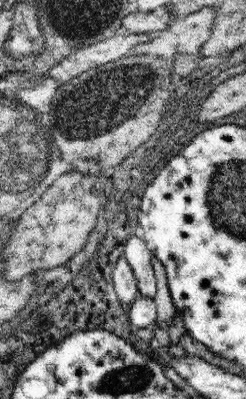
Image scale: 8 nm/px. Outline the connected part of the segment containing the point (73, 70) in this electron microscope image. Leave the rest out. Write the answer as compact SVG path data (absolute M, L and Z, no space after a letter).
M150 33L117 34L113 38L91 44L83 50L77 50L73 56L65 58L61 64L53 66L53 76L57 80L69 80L97 66L116 61L131 53L131 48L151 40Z

